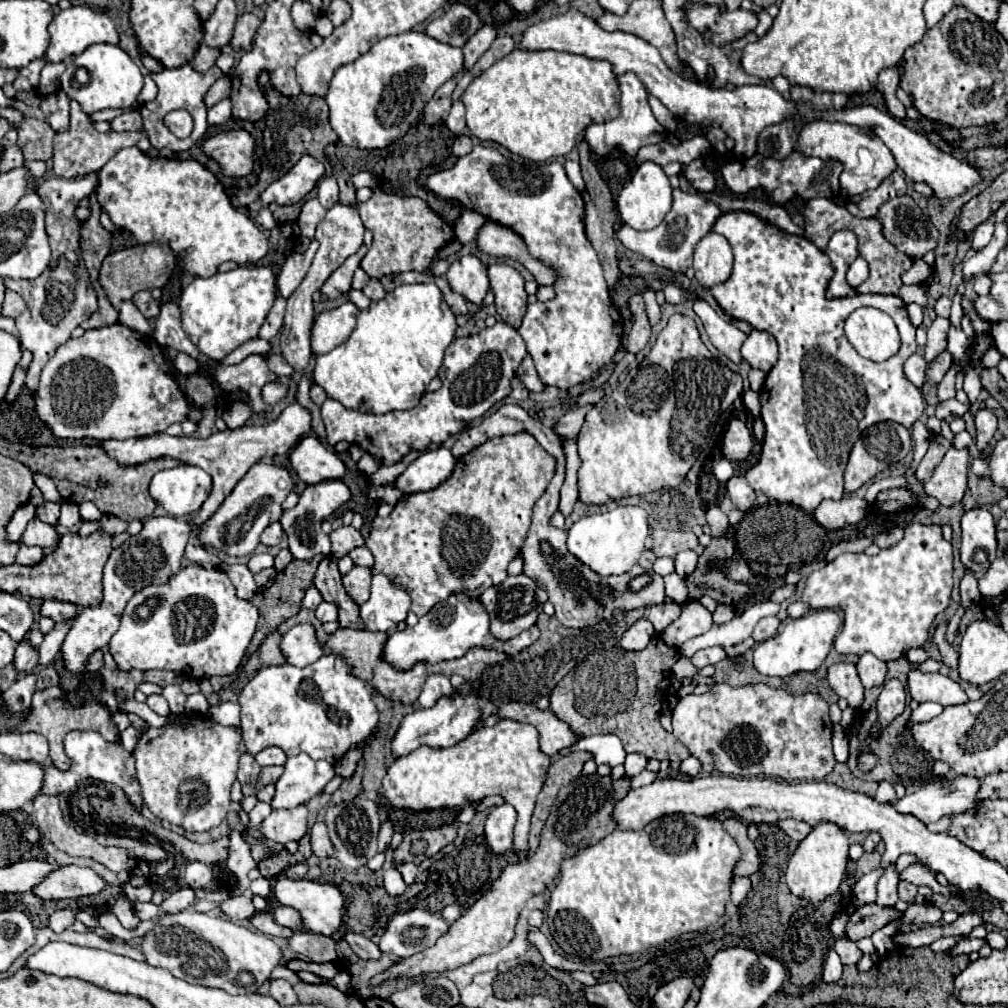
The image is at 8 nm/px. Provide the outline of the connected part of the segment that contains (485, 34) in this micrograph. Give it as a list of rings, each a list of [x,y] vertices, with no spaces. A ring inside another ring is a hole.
[[[483,25],[463,47],[463,53],[465,53],[465,71],[471,69],[477,59],[491,47],[491,43],[497,39],[499,35],[499,29],[501,27],[495,27],[495,25]]]

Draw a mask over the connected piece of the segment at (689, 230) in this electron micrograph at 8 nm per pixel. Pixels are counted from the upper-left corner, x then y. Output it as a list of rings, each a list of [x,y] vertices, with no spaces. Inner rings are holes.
[[[673,189],[673,207],[671,211],[665,215],[663,223],[651,231],[635,231],[629,225],[623,225],[617,231],[617,239],[629,249],[635,251],[647,259],[651,259],[653,263],[657,263],[659,267],[671,269],[675,273],[683,273],[693,259],[693,249],[695,243],[709,233],[711,225],[717,221],[717,217],[721,215],[719,207],[711,201],[707,201],[705,197],[701,197],[699,193],[683,193],[681,189]]]

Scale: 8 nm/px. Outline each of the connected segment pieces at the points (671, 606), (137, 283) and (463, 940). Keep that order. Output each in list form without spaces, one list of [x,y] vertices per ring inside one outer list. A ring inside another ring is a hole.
[[[663,603],[663,605],[655,605],[655,607],[647,607],[645,609],[645,619],[649,619],[655,627],[657,633],[661,633],[669,623],[673,623],[677,617],[681,615],[681,607],[677,603]]]
[[[149,243],[149,245],[135,245],[117,253],[111,253],[103,259],[101,271],[99,271],[99,283],[107,295],[107,299],[111,301],[111,305],[119,311],[119,323],[139,331],[143,335],[153,335],[153,329],[149,327],[147,319],[141,315],[141,311],[133,305],[131,297],[137,291],[143,289],[155,289],[155,287],[163,287],[171,275],[175,267],[175,257],[171,253],[169,247],[159,245],[159,243]]]
[[[587,775],[565,785],[559,791],[559,797],[551,809],[551,815],[543,827],[537,853],[531,859],[523,859],[519,863],[507,865],[501,877],[491,885],[491,889],[479,901],[475,901],[475,905],[469,907],[455,923],[451,923],[447,935],[439,937],[435,947],[429,947],[427,951],[421,951],[413,957],[397,961],[387,971],[375,975],[369,981],[371,987],[377,987],[387,979],[397,979],[397,977],[411,979],[423,973],[451,971],[451,969],[471,963],[473,959],[481,955],[495,953],[501,947],[505,947],[515,937],[515,925],[527,899],[543,893],[555,881],[561,869],[561,861],[571,855],[577,855],[577,851],[581,851],[583,847],[591,847],[599,843],[599,839],[603,839],[615,829],[615,823],[611,821],[613,805],[615,801],[625,797],[629,789],[631,787],[629,787],[627,777],[613,781],[609,775],[607,777]]]

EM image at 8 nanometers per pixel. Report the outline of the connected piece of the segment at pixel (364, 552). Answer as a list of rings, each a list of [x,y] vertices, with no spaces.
[[[357,547],[349,553],[349,557],[353,559],[355,565],[361,565],[361,567],[371,567],[373,565],[373,555],[367,547]]]

